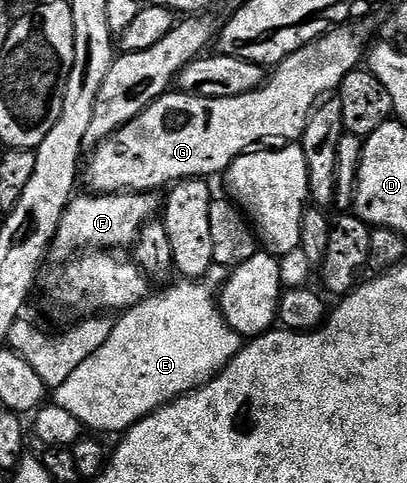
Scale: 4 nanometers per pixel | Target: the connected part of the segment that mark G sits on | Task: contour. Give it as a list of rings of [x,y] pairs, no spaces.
[[[359,27],[332,28],[317,40],[293,51],[293,55],[279,62],[272,72],[276,73],[272,77],[270,74],[260,89],[249,91],[249,95],[237,95],[233,99],[205,99],[178,91],[164,93],[149,108],[141,111],[141,115],[122,125],[100,145],[94,146],[95,158],[91,162],[88,160],[85,165],[85,181],[87,177],[96,194],[155,193],[188,179],[211,179],[214,173],[226,174],[241,154],[250,153],[264,143],[298,142],[320,100],[334,94],[342,80],[360,68],[365,49],[363,33],[355,28]]]

